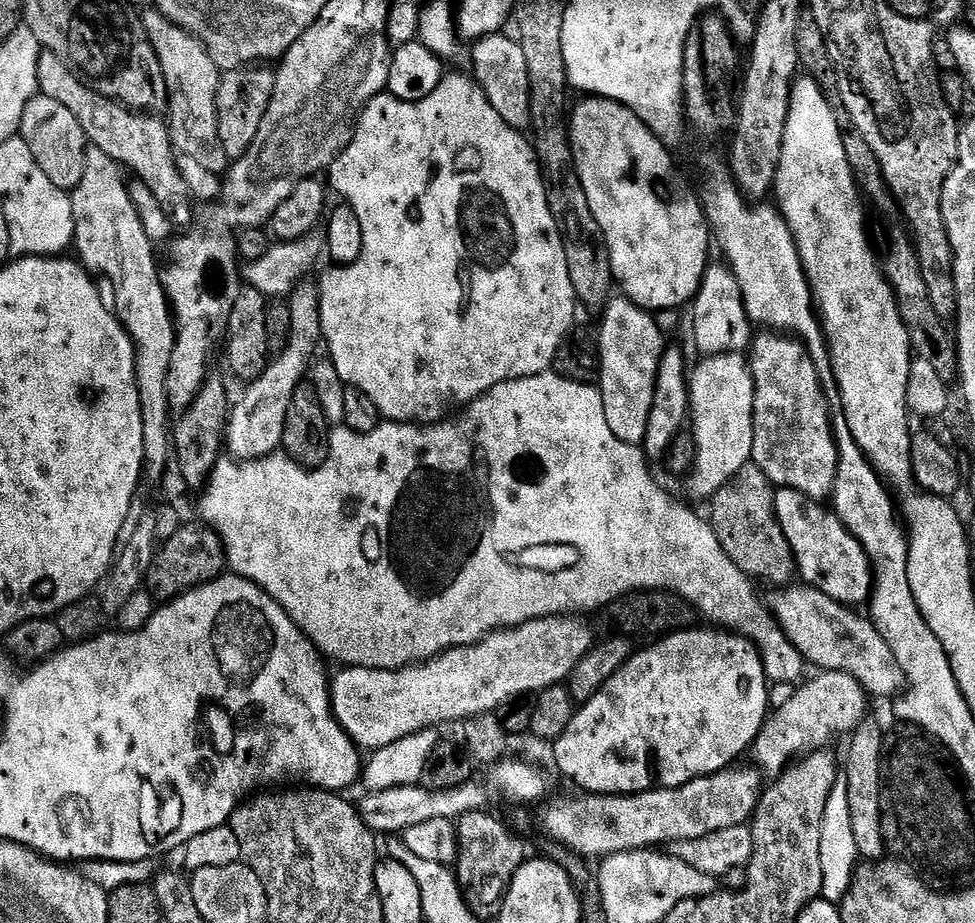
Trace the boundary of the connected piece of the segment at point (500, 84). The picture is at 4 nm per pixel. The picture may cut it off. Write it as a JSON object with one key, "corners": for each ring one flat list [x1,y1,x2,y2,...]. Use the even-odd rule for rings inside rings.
{"corners":[[504,35,485,36,484,39,477,40,471,45,472,69,470,72,486,94,490,106,498,110,500,117,512,128,524,130,532,123,532,95,526,54,522,54,519,39]]}

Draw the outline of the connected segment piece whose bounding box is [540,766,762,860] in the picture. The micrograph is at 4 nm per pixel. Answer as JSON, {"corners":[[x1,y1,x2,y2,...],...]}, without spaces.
{"corners":[[733,766,713,776,691,780,680,788,656,788,652,792,639,792,636,796,580,794,577,800,550,805,541,814,540,824,550,839,588,860,646,850,674,841,706,838,706,834,748,824,756,814,762,795,761,773,752,766,740,767]]}

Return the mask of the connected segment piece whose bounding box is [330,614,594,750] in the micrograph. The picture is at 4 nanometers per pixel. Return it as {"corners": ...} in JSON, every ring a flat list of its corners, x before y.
{"corners":[[565,614,563,616,547,616,541,620,531,620,525,624,520,624,516,628,506,628,498,632,492,632,491,635,479,640,477,644,467,644,464,648,451,648,449,652,441,652,432,660,425,660,419,664,413,664,407,668,350,668,347,666,339,669,340,673,333,675,330,680,330,687,332,690,332,715,342,726,342,730,348,737,356,743,356,747,361,750,377,750,386,748,392,743,398,742,407,736,418,734,420,731,426,731,428,728,439,729,442,724,452,724,463,722,465,720,473,719,476,716,486,715,488,713,495,713,505,704,515,701,517,698,527,697,529,694,541,692,544,688,549,688,555,684,564,684,569,679,572,671,578,666,580,660,587,652,591,651,594,645,592,639,592,628,586,621,580,620,579,615]]}

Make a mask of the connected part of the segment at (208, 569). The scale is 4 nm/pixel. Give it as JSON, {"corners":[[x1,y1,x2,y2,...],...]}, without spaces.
{"corners":[[200,522,185,523,176,531,174,538,163,541,162,547,155,553,146,577,146,591,157,602,177,600,185,592,193,592,203,584,219,580,225,572,224,543,220,541,219,534]]}

